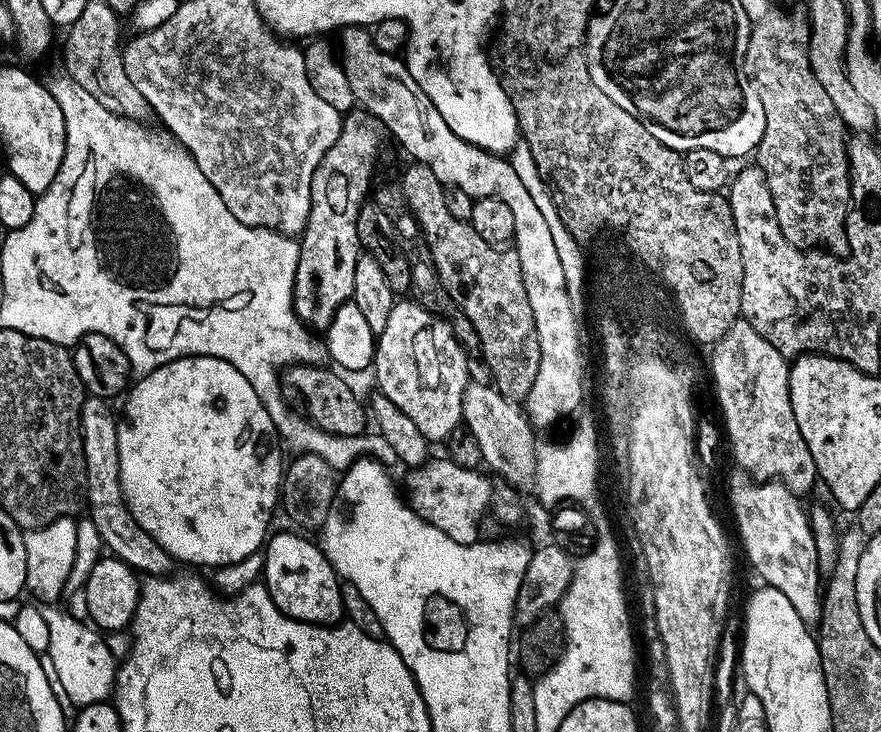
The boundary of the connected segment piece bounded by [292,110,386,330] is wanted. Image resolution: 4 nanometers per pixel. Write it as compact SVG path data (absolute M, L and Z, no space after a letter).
M356 111L343 117L334 146L326 150L310 182L310 214L299 237L298 270L292 295L292 309L309 330L328 329L336 311L351 301L354 266L362 255L356 223L360 208L369 199L372 175L384 148L386 132L371 111Z

